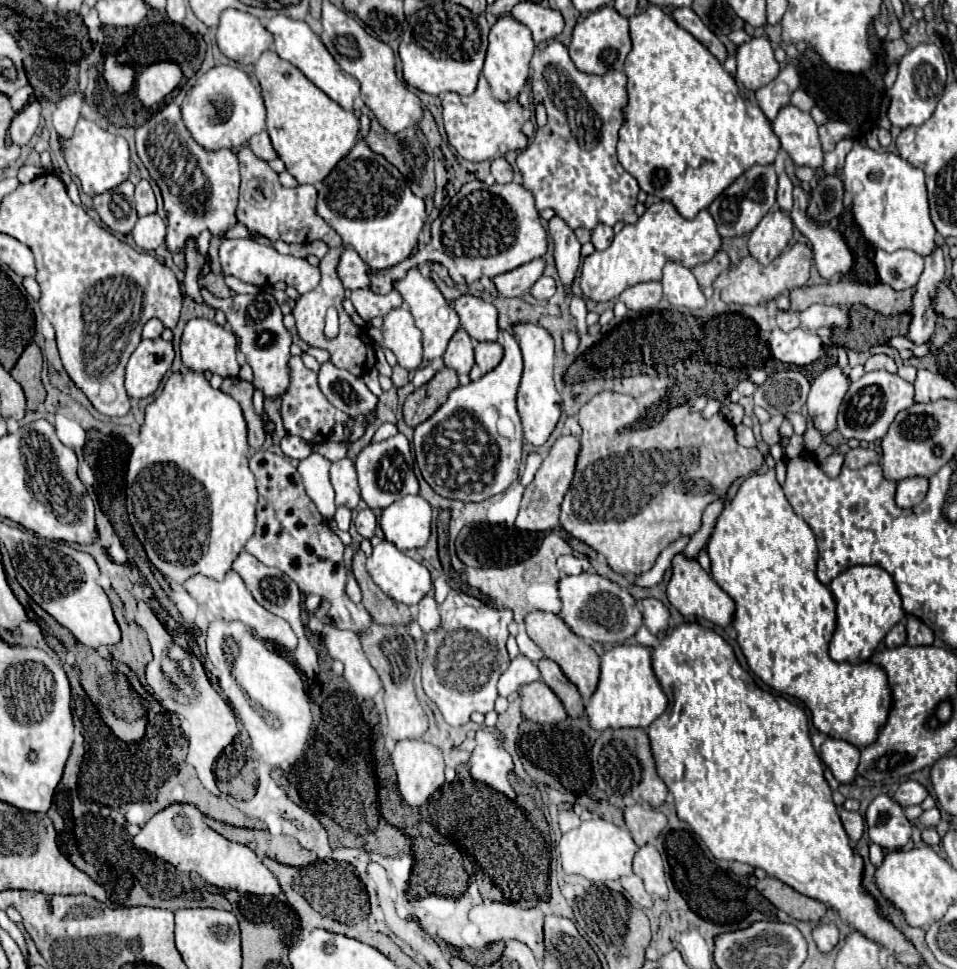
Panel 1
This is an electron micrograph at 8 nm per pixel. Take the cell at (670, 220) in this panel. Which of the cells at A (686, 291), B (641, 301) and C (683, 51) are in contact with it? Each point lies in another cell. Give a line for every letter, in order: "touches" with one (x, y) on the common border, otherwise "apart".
A: touches (677, 262)
B: touches (636, 284)
C: touches (679, 213)

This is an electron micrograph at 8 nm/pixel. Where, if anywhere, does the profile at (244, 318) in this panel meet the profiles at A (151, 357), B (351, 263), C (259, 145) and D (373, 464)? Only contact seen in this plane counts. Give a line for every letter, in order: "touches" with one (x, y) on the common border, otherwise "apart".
A: apart
B: apart
C: apart
D: apart

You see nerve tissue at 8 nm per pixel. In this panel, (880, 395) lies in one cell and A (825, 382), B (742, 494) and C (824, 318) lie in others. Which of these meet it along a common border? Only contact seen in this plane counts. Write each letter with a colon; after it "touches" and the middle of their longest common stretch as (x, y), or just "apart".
A: touches (840, 405)
B: apart
C: apart

